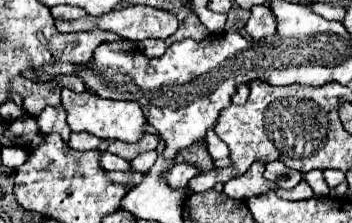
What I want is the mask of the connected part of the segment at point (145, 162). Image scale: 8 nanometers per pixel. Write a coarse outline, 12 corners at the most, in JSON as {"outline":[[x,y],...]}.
{"outline":[[156,150],[136,156],[130,164],[137,172],[148,172],[155,164]]}

